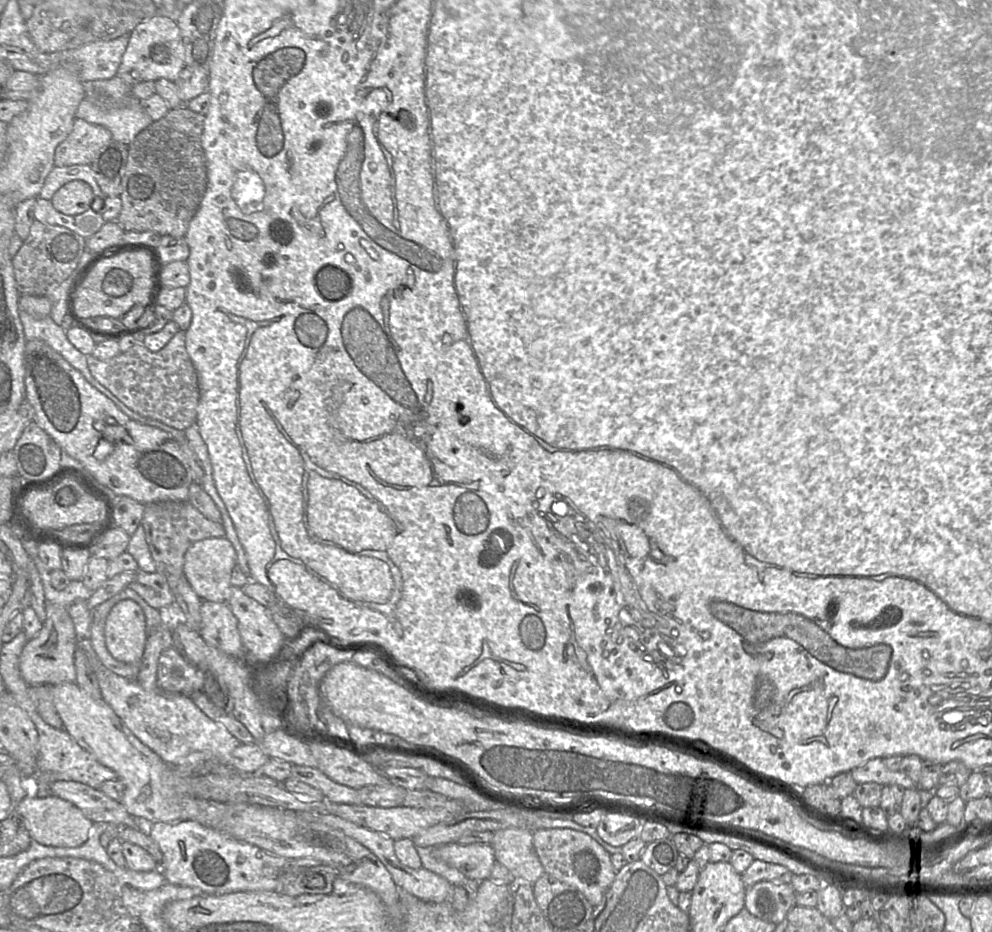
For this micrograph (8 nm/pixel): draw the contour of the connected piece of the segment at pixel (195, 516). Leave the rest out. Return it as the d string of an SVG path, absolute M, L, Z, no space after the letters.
M188 500L146 504L141 525L144 527L146 542L155 562L157 573L166 578L173 594L177 582L181 577L185 577L184 558L192 544L203 539L225 537L226 535L221 523L207 519Z

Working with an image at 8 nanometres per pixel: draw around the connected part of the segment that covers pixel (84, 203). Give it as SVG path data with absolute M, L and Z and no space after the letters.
M73 180L59 188L51 199L60 213L75 216L91 208L94 193L91 186L82 180Z

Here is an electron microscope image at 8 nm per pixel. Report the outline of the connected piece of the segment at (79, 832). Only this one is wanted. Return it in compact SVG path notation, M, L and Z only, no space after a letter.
M30 793L16 805L16 808L23 817L31 839L46 846L70 848L81 846L87 841L93 824L77 807L51 795L39 797Z

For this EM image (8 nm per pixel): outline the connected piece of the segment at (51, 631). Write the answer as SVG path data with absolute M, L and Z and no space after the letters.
M47 603L47 617L42 629L29 640L20 655L20 673L30 686L57 685L64 682L76 682L74 653L77 648L77 637L74 622L64 606Z

